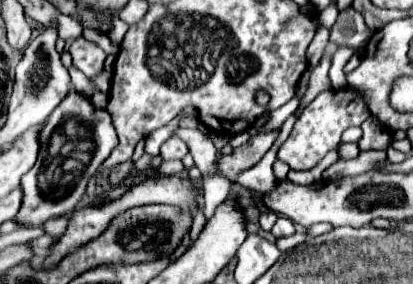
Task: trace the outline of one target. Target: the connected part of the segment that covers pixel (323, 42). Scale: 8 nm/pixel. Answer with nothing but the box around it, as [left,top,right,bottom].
[307,24,331,68]

